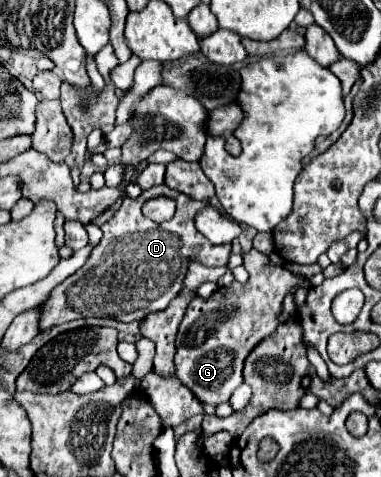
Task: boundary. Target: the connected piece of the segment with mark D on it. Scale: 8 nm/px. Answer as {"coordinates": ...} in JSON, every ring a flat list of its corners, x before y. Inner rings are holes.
{"coordinates":[[155,185,137,199,123,197,119,209,101,227,103,239,91,251,87,263,51,291,43,305,39,329,43,331,81,317,113,317,123,323,143,321,147,315,163,311,181,293,191,261,207,267,227,265,231,243,213,245,195,229,195,215,205,207,209,207,207,199,193,199,167,185],[157,195,173,197,177,201,177,213,171,221,153,225,155,221,143,217,141,205]]}

